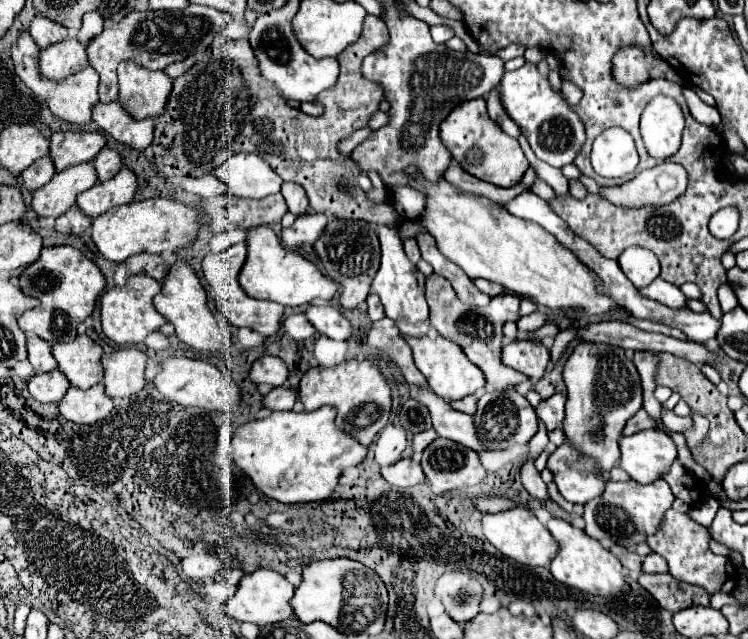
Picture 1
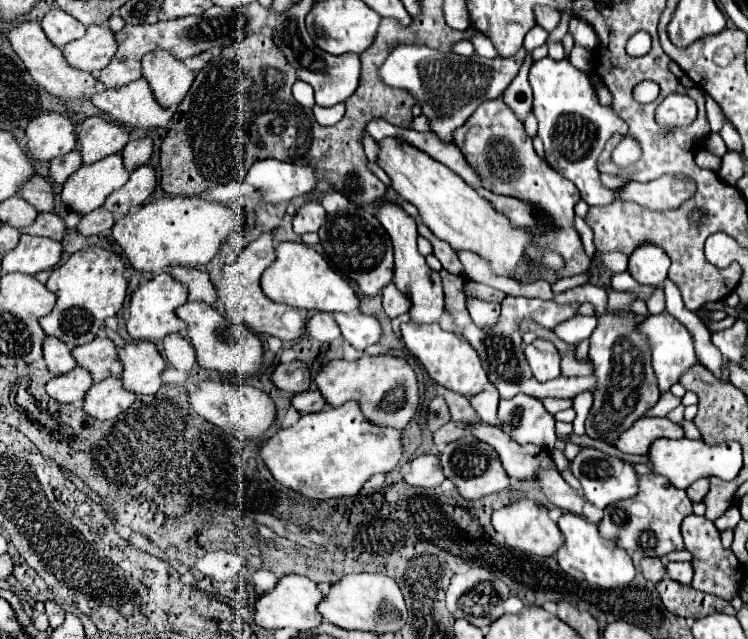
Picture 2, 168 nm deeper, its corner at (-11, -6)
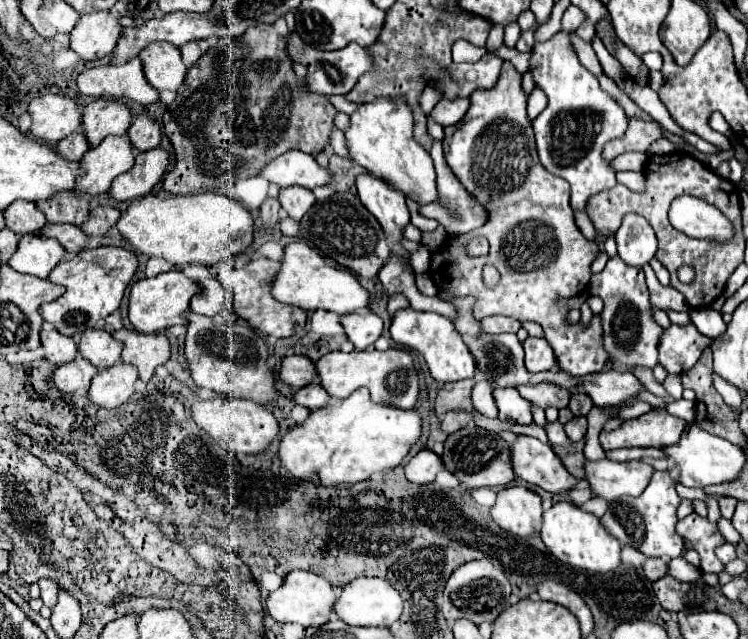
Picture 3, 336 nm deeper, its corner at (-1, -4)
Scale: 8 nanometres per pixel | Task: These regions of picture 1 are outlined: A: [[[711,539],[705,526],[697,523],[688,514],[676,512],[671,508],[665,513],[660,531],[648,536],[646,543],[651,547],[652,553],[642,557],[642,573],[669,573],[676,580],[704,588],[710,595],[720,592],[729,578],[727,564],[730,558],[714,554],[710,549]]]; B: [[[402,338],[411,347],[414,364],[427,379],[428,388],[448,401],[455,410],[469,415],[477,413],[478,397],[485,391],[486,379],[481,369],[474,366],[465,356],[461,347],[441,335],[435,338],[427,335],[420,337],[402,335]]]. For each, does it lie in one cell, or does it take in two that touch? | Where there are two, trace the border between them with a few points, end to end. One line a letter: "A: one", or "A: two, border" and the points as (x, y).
A: two, border (652, 552), (655, 551), (664, 558), (669, 572)
B: two, border (478, 395), (470, 394), (449, 402)

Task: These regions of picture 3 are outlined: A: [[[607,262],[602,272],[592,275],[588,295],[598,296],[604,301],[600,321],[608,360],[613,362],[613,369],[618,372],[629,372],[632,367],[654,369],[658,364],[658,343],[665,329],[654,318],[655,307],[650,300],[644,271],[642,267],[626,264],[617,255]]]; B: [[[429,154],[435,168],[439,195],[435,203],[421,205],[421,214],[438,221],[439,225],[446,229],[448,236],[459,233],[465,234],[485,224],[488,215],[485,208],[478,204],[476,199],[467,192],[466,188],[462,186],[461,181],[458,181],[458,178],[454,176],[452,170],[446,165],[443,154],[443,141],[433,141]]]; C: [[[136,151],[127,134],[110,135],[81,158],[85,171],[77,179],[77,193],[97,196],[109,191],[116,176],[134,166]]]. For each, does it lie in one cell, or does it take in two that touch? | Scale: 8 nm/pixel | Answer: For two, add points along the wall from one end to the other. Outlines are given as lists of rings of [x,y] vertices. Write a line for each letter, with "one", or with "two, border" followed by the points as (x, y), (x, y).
A: one
B: one
C: one

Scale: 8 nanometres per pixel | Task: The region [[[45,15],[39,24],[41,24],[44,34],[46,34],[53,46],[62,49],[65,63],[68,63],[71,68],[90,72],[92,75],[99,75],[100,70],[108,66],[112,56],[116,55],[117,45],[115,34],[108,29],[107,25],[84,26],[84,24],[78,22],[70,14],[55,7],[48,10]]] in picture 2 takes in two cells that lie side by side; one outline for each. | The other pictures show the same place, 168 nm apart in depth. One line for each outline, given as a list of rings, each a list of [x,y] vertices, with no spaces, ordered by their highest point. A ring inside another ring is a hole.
[[[52,7],[45,15],[39,24],[53,46],[63,49],[65,44],[78,40],[86,33],[87,26],[63,10]]]
[[[107,25],[89,26],[86,33],[78,40],[68,42],[62,49],[65,63],[71,68],[99,75],[116,55],[117,45],[115,34]]]

